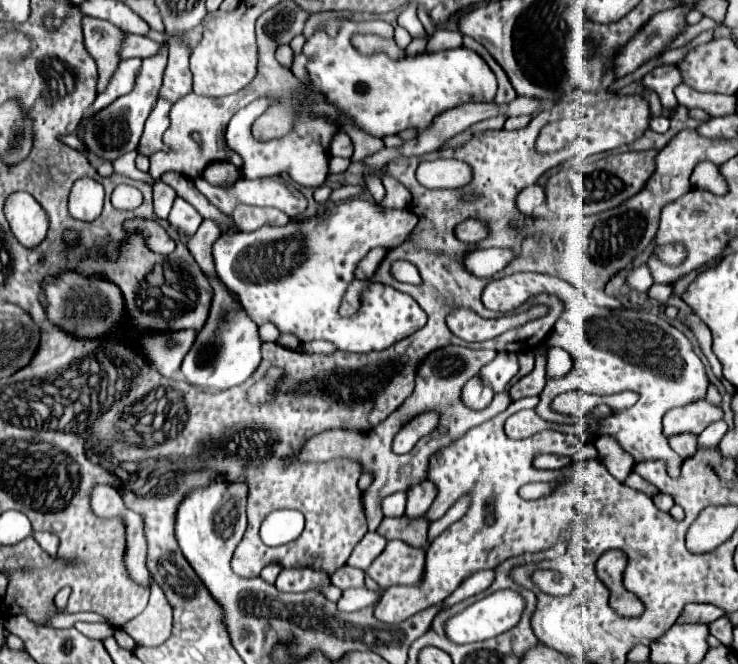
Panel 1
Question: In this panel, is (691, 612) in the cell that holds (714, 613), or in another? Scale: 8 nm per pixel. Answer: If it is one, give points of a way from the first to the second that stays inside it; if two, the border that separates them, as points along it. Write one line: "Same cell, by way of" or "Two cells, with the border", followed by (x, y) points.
Same cell, by way of (710, 610)

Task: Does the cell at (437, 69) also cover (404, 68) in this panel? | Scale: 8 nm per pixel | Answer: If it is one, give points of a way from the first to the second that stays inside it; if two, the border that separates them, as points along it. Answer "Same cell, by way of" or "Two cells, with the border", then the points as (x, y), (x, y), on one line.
Same cell, by way of (421, 67)

